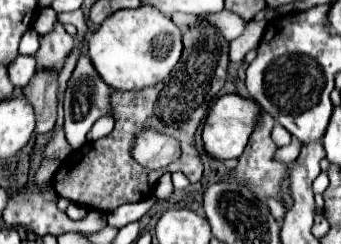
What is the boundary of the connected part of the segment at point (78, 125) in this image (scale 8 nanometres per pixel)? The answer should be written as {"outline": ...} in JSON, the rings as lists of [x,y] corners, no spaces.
{"outline":[[[80,56],[78,66],[72,74],[72,78],[68,80],[68,90],[64,94],[64,114],[66,114],[66,122],[64,122],[64,132],[66,132],[66,140],[68,144],[78,150],[84,140],[86,134],[90,132],[92,124],[100,118],[100,116],[108,116],[110,108],[108,108],[108,98],[110,98],[110,86],[106,86],[102,82],[102,78],[96,74],[92,62],[88,56]]]}

